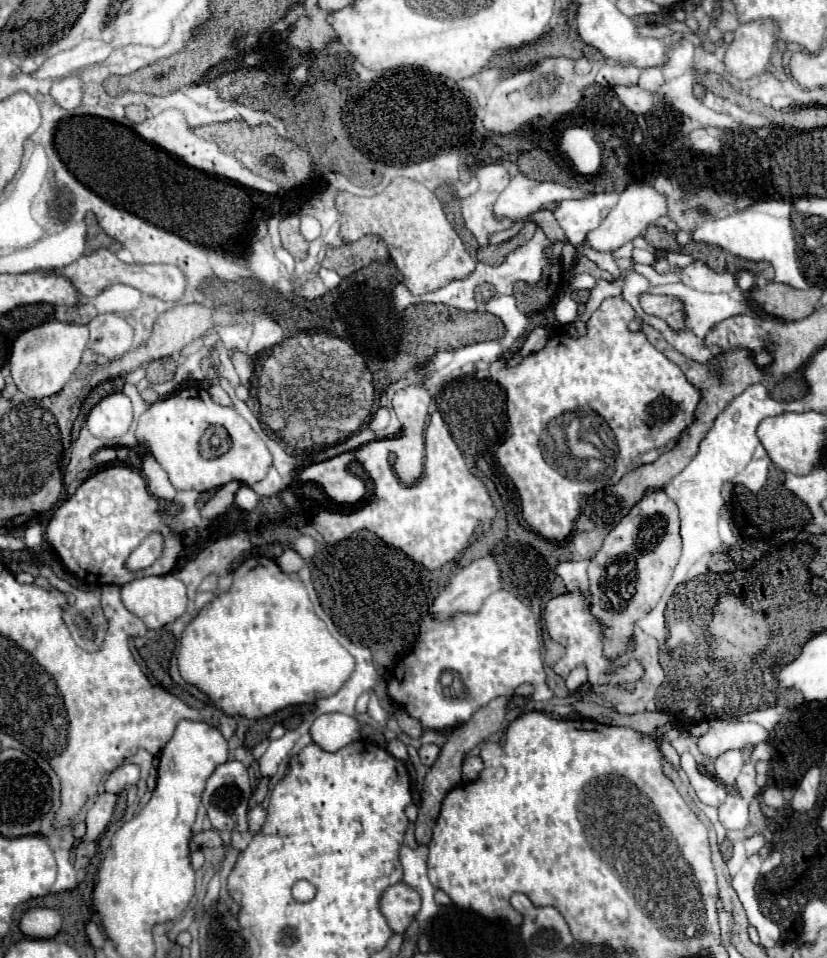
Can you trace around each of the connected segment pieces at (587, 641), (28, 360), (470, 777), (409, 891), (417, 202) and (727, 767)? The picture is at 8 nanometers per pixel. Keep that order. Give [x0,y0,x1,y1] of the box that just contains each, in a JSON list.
[[544,593,642,689],[10,319,88,399],[462,757,484,783],[380,883,422,933],[336,179,476,295],[714,751,744,787]]

